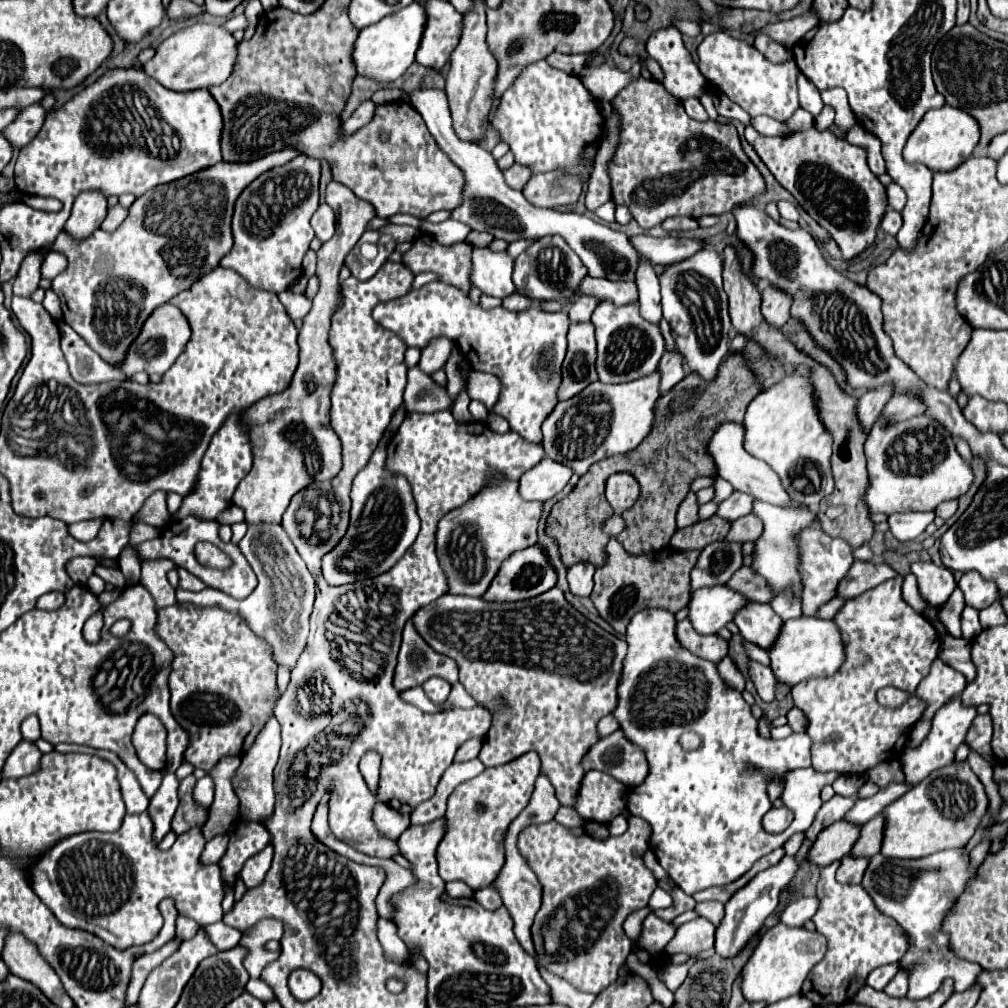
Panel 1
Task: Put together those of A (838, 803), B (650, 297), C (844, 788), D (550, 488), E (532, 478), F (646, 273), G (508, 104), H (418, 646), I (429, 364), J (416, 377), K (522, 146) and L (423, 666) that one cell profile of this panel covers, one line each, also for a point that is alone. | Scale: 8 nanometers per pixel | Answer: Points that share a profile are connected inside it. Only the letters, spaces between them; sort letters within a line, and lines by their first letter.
A
B F
C
D E
G K
H L
I
J

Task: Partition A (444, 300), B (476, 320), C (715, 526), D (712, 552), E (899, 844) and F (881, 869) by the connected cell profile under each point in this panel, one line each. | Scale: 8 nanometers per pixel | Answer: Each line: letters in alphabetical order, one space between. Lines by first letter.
A B
C
D
E
F

